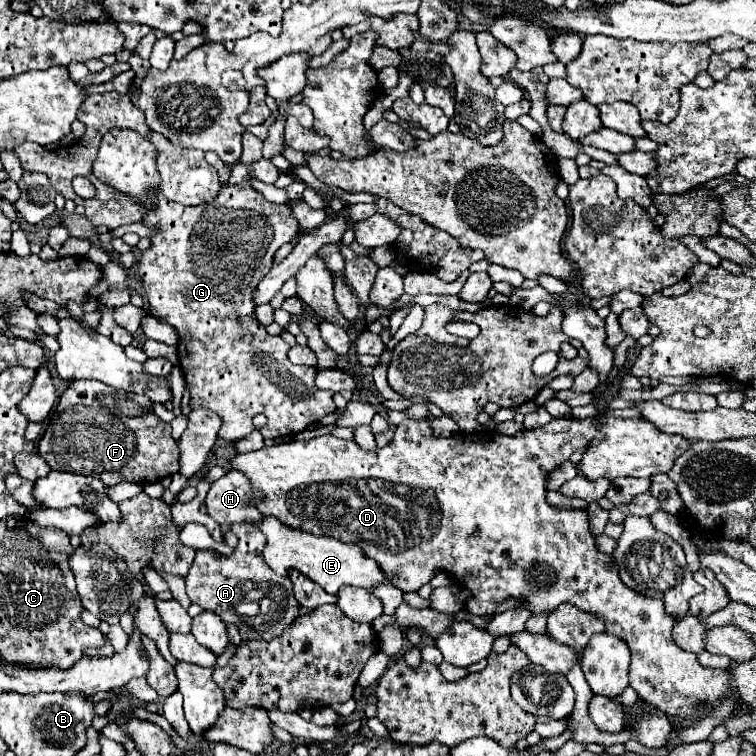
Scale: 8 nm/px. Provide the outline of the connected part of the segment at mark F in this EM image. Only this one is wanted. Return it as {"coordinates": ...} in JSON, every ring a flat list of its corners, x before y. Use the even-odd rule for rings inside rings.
{"coordinates":[[85,379,71,383,63,391,37,443,37,453,55,471,93,475,105,485,119,481,155,483,179,469,179,447,171,437,171,425,155,415,149,397,113,391,105,383]]}

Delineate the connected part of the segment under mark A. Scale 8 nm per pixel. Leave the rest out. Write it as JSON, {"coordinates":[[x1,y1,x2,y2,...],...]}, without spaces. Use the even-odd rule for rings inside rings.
{"coordinates":[[233,523,229,525,229,529,239,537,235,551,229,557,223,557,211,549,199,549,185,577,187,595,205,611,219,615,227,625,237,625,243,641,275,639,299,615,299,605,293,595,291,583,287,577,273,573,263,561,261,551,265,547,265,535,257,525]]}

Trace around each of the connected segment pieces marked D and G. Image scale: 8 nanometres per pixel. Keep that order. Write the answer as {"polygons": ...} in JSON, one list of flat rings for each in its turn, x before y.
{"polygons":[[[405,419,395,427,393,441,383,449,367,451,353,439,325,435,239,453,231,461,231,469,245,471,249,479,253,479,253,485,263,489,265,501,259,503,263,515,271,515,291,529,311,535,333,535,343,543,359,545,367,555,373,555,385,571,401,575,401,583,405,583,409,591,417,591,423,583,431,581,433,573,447,571,455,575,461,587,471,591,473,597,467,609,475,615,491,615,493,609,509,597,521,597,523,607,533,615,549,613,565,601,601,615,605,619,605,629,623,639,631,649,629,685,639,697,669,715,701,717,707,707,733,693,729,673,703,667,697,655,673,645,671,631,675,621,665,613,661,599,645,597,621,583,613,557,599,553,595,547,595,539,589,531,589,513,585,509,557,509,545,501,547,475,569,459,571,453,585,449,593,437,597,437,595,419,553,419,545,427,519,431,511,437,491,429,435,437,429,421]],[[247,181,223,185,219,195,203,205,187,207,159,197,157,203,149,203,149,207,151,209,145,213,143,223,159,227,159,233,151,237,153,247,145,251,139,261,143,289,147,293,151,313,177,329,179,363,185,379,191,383,191,405,209,407,221,417,221,429,217,435,227,441,241,439,255,429,253,417,261,413,267,417,267,425,261,427,261,435,265,439,279,439,297,435,333,413,337,409,333,393,315,387,317,369,293,365,287,357,289,345,281,337,267,335,265,327,255,321,255,307,249,303,253,287,257,287,261,275,271,269,275,251,299,233,297,219,293,219,289,207,267,201]]]}

